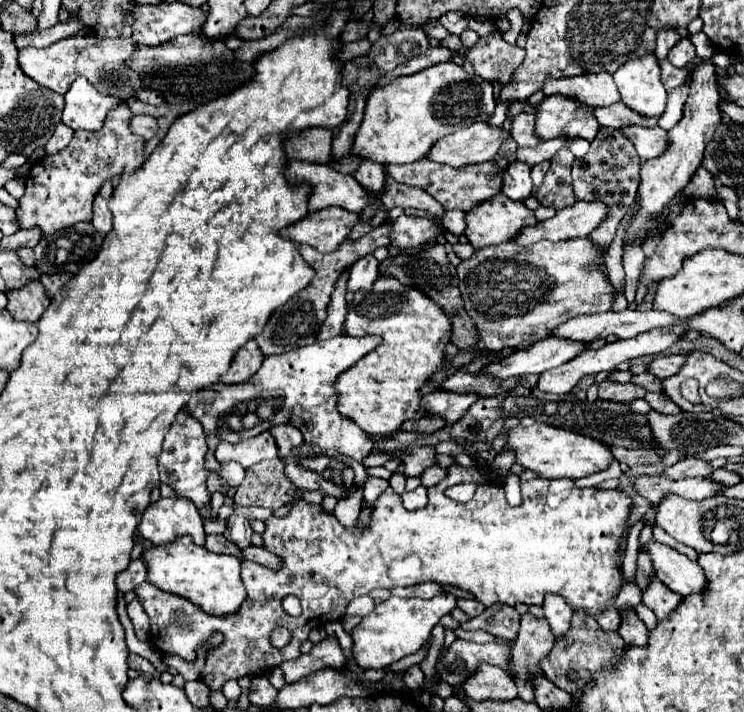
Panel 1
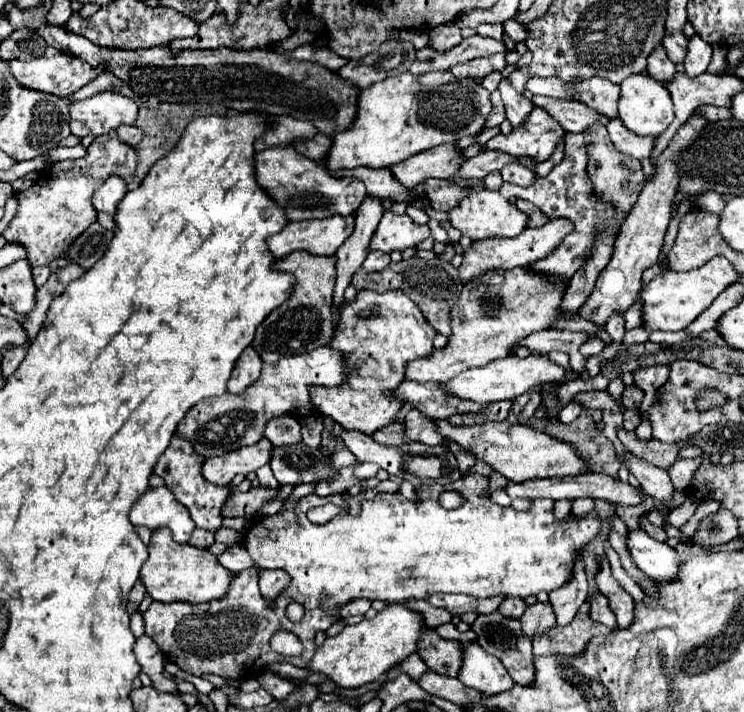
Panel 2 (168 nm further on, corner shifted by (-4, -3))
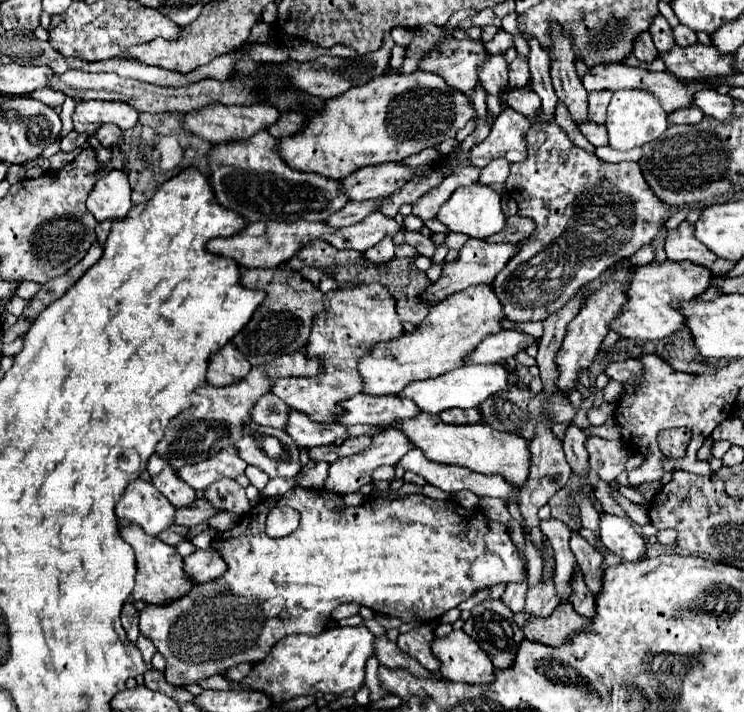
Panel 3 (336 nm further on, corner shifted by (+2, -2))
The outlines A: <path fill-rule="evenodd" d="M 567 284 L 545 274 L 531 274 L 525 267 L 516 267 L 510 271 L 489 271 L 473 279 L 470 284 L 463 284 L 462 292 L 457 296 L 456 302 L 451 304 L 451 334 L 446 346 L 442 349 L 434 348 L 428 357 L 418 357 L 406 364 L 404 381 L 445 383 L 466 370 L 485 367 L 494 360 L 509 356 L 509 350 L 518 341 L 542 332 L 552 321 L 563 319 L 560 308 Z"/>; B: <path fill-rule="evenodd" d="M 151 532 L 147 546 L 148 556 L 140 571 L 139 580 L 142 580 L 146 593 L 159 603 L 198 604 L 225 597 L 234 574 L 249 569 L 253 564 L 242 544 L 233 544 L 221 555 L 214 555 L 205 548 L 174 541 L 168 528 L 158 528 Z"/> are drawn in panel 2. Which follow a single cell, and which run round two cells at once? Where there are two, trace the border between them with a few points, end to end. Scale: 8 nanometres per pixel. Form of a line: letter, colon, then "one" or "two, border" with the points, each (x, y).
A: one
B: two, border (217, 555), (217, 560), (233, 574)

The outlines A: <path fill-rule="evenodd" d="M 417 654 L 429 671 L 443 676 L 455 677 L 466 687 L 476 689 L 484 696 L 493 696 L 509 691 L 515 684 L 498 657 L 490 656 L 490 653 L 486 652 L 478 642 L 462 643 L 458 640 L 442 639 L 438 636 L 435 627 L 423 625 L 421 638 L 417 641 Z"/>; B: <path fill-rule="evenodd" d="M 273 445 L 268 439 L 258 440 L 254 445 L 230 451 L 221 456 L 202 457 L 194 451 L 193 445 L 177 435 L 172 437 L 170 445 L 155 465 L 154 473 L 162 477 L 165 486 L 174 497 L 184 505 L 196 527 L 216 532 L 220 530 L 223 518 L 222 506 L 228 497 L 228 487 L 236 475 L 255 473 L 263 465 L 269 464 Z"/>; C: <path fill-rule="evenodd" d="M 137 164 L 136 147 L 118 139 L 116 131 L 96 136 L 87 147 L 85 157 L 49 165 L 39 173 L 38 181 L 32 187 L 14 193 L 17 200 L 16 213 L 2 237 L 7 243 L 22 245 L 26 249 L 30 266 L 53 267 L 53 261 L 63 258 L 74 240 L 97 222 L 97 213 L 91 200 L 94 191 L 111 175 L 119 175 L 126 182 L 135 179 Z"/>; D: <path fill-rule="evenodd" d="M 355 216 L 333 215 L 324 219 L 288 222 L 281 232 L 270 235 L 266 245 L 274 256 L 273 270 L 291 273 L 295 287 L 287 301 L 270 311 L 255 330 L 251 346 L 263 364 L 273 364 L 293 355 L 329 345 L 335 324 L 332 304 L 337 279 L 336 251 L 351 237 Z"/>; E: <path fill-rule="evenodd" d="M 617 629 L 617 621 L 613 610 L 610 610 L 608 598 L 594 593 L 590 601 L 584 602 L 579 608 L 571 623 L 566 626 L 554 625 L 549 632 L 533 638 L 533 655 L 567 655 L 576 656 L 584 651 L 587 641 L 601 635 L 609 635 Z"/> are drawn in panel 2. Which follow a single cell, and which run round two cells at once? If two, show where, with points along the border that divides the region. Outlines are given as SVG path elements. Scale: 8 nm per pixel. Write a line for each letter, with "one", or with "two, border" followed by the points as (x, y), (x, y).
A: two, border (463, 643), (461, 660), (457, 677)
B: two, border (205, 458), (201, 465), (201, 476), (206, 481), (223, 487)
C: one
D: two, border (334, 256), (312, 254), (306, 250), (297, 250), (276, 259)
E: two, border (588, 602), (589, 616), (607, 625), (612, 630)

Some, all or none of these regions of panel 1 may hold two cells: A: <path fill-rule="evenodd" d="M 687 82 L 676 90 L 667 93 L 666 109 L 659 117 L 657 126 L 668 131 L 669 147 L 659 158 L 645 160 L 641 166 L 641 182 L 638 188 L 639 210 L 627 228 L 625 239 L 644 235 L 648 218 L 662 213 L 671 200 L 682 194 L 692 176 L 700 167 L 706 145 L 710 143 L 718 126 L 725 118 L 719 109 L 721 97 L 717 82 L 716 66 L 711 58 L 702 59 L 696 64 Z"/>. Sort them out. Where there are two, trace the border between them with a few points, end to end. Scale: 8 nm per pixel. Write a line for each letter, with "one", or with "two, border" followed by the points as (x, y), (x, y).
A: two, border (689, 76), (688, 93), (682, 106), (682, 116), (669, 131)

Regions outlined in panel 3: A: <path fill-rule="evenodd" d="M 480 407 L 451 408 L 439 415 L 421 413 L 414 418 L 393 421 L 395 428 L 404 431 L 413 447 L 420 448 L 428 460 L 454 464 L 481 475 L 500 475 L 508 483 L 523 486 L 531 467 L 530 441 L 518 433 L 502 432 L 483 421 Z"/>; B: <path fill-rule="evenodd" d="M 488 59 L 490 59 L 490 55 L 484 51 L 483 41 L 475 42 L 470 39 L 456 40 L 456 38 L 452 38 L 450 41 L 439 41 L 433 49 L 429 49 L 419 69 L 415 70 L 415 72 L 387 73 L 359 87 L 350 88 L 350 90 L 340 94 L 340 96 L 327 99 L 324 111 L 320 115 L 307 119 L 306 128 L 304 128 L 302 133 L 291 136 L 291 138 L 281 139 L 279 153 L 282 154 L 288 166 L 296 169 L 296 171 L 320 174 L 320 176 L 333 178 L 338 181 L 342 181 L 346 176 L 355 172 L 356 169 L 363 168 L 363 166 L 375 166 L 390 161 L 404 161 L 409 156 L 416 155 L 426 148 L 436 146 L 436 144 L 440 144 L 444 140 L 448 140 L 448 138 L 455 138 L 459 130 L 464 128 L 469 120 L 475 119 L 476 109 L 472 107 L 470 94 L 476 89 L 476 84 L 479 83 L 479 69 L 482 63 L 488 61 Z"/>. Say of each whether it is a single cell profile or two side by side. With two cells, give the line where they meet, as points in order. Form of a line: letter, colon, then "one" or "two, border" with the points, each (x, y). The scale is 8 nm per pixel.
A: two, border (439, 414), (439, 417), (445, 422), (459, 424), (482, 422)
B: two, border (418, 69), (437, 73), (446, 83), (469, 94)

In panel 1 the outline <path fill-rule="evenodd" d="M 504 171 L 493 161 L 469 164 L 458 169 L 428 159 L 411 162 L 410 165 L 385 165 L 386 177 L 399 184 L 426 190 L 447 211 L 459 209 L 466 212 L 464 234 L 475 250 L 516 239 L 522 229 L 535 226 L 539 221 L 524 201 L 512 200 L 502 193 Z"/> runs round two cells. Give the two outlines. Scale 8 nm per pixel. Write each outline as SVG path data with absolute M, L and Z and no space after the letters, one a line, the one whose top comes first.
M428 159L411 162L410 165L385 165L386 177L392 178L399 184L426 190L426 193L438 200L447 211L459 209L464 212L473 210L481 202L488 201L489 198L502 193L504 171L505 169L493 161L469 164L458 169Z
M500 193L489 198L488 201L481 202L473 210L466 212L466 230L464 234L468 237L468 241L471 242L471 246L474 246L475 250L479 250L479 248L497 246L497 244L516 239L522 229L535 226L538 221L534 212L529 210L524 201L512 200Z

